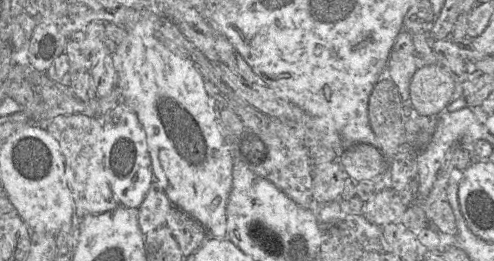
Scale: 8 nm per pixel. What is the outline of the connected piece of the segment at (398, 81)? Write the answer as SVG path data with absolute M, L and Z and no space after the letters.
M402 29L391 50L386 73L396 85L403 104L410 101L410 82L418 68L412 35Z

